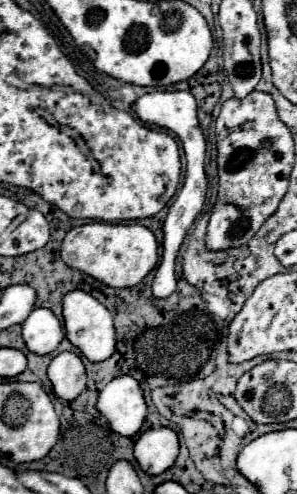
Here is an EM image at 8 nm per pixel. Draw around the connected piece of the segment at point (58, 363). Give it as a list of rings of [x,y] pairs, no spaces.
[[[61,352],[47,368],[47,376],[53,384],[53,392],[61,400],[75,400],[85,390],[85,366],[73,352]]]

